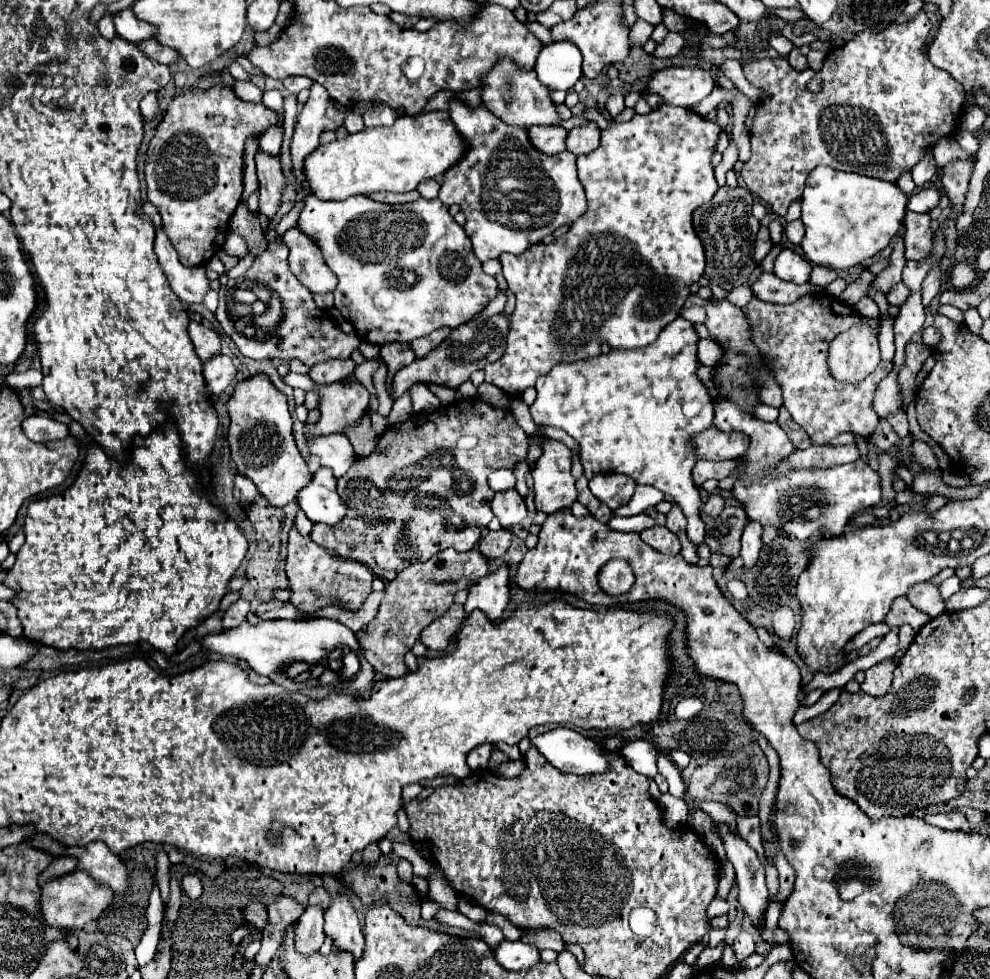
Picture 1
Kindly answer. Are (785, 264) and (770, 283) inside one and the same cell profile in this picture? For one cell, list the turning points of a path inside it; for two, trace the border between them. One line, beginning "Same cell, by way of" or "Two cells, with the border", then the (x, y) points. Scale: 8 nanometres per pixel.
Two cells, with the border (773, 273), (776, 274), (776, 276), (782, 278), (782, 280), (786, 280), (786, 282), (791, 282), (799, 285), (810, 283)

